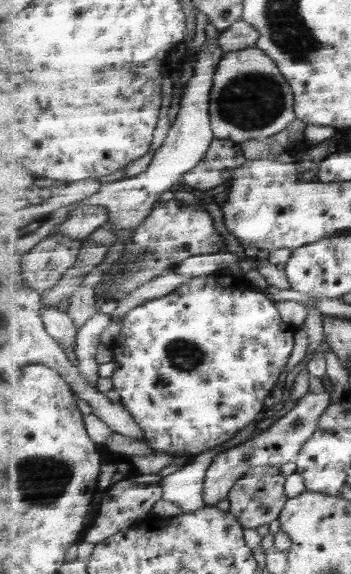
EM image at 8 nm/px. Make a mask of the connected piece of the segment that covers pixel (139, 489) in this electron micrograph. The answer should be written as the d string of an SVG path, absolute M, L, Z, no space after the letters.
M128 477L115 484L111 484L106 490L106 495L102 498L97 517L93 525L90 525L84 532L83 540L94 544L104 542L107 538L118 534L122 529L128 529L134 521L141 516L150 514L155 504L163 498L163 488L160 480L139 479L139 483L134 483Z

